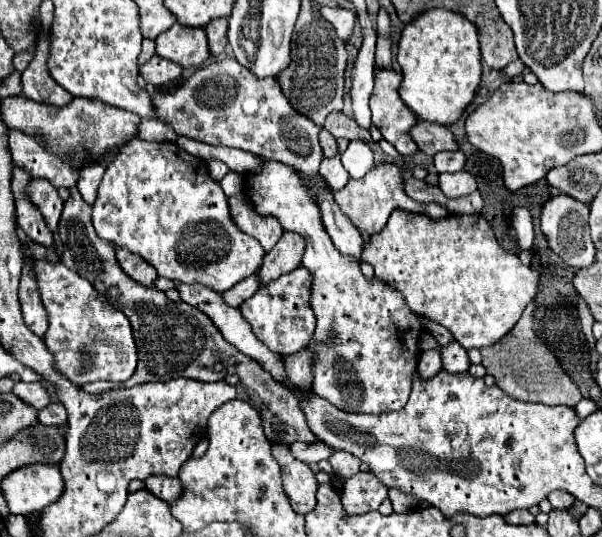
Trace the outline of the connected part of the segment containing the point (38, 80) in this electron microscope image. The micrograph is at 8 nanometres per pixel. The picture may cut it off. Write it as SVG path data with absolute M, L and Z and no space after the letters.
M43 33L37 41L37 53L29 67L21 73L21 85L23 85L23 95L45 105L55 105L55 107L65 107L71 103L73 95L61 89L49 73L47 73L47 53L49 53L49 35Z

